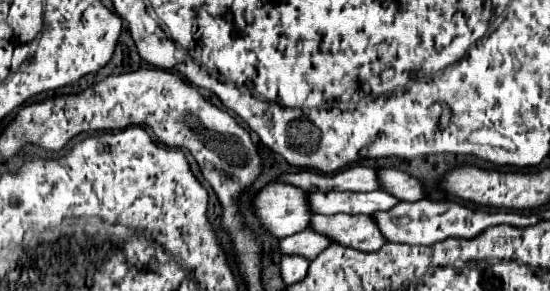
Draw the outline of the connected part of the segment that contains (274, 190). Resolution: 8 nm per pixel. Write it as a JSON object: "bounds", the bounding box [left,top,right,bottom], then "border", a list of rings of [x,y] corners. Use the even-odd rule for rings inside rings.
{"bounds":[254,185,312,239],"border":[[[266,185],[256,195],[254,205],[258,219],[274,237],[282,239],[300,233],[310,225],[312,209],[308,203],[308,193],[294,185]]]}

